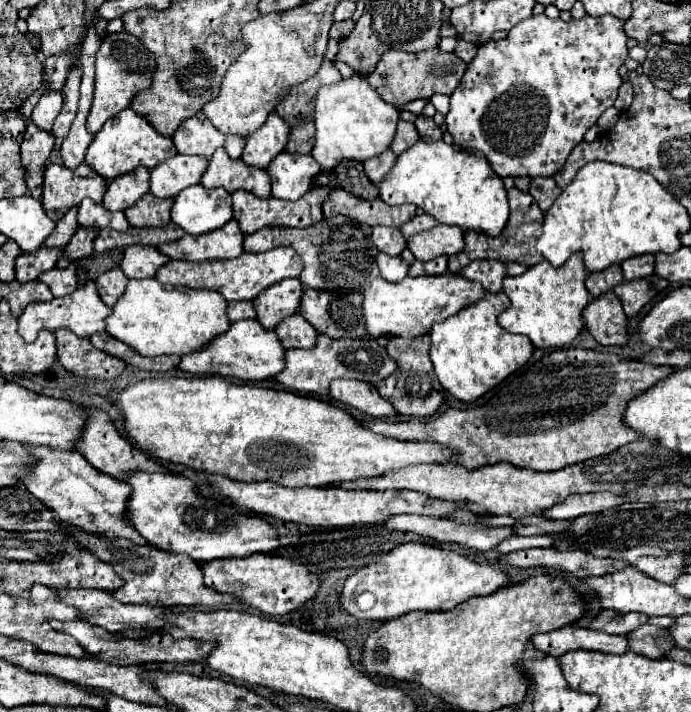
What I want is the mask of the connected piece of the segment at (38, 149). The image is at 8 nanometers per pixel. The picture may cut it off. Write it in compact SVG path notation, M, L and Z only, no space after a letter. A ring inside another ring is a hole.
M28 122L24 140L20 144L20 156L22 156L22 166L26 168L28 192L36 200L42 196L44 166L48 162L52 148L54 148L54 136L50 132L36 128L36 124Z

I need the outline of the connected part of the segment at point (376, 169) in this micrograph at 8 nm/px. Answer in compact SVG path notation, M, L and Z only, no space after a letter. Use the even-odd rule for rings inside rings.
M384 150L382 154L364 160L364 172L376 184L380 182L380 178L384 178L384 174L390 170L394 160L396 160L396 154L392 154L392 150Z

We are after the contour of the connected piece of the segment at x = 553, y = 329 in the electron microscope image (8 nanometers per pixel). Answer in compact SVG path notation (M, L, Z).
M574 252L562 266L552 266L550 262L540 262L528 268L522 276L504 278L504 294L510 298L510 306L498 316L502 328L514 334L524 334L532 340L536 348L560 348L572 342L582 330L582 310L590 302L588 290L584 286L586 268L582 254Z

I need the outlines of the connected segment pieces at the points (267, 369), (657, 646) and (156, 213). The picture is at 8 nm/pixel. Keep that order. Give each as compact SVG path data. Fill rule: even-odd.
M238 320L230 328L210 340L202 350L184 354L180 368L190 374L210 374L238 380L264 380L284 370L284 348L272 330L264 330L258 320Z
M652 624L640 626L638 630L626 634L626 638L628 638L630 652L644 654L648 658L662 658L674 648L672 638L668 638L668 634L664 634L664 628L652 626Z
M144 194L140 202L126 208L124 214L130 226L144 228L144 226L166 226L170 222L170 208L174 198L156 198L154 194Z

